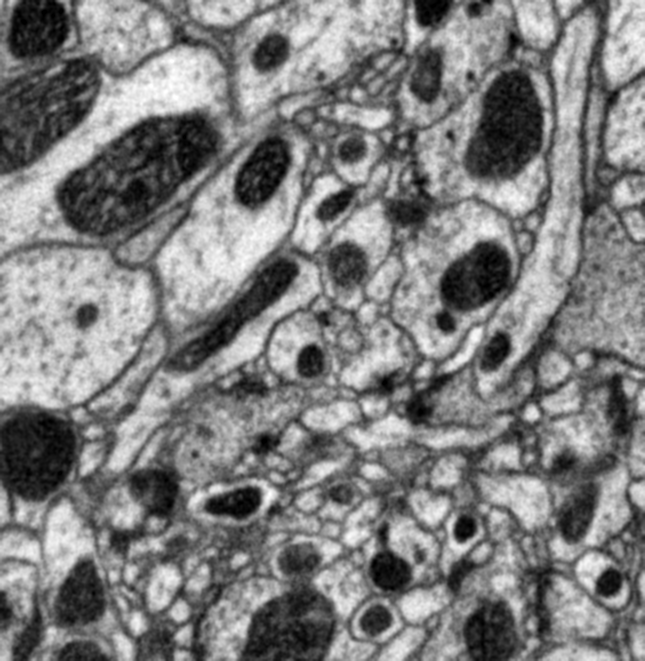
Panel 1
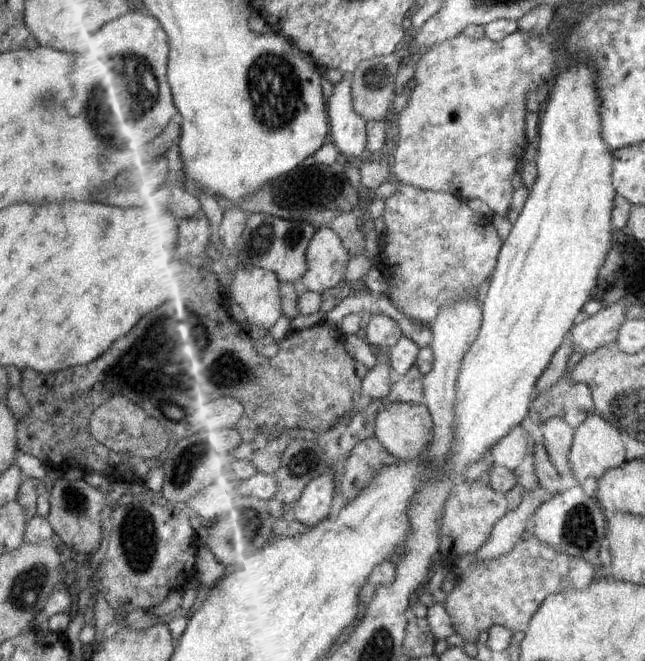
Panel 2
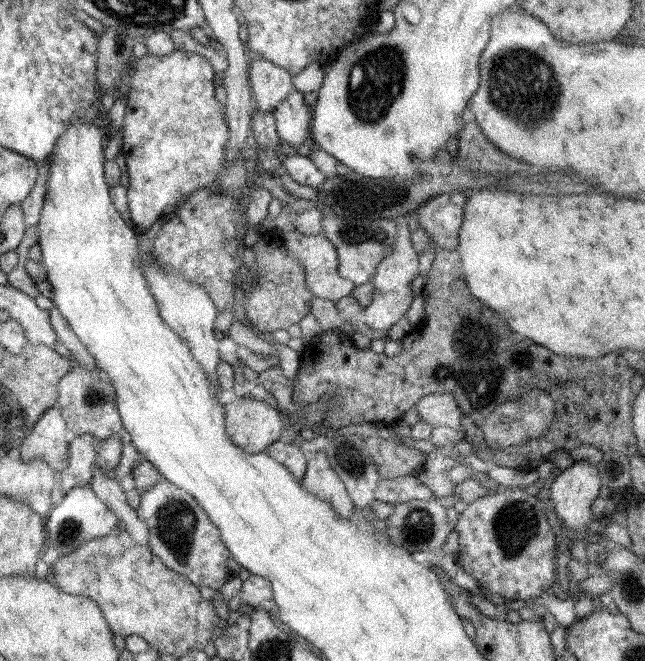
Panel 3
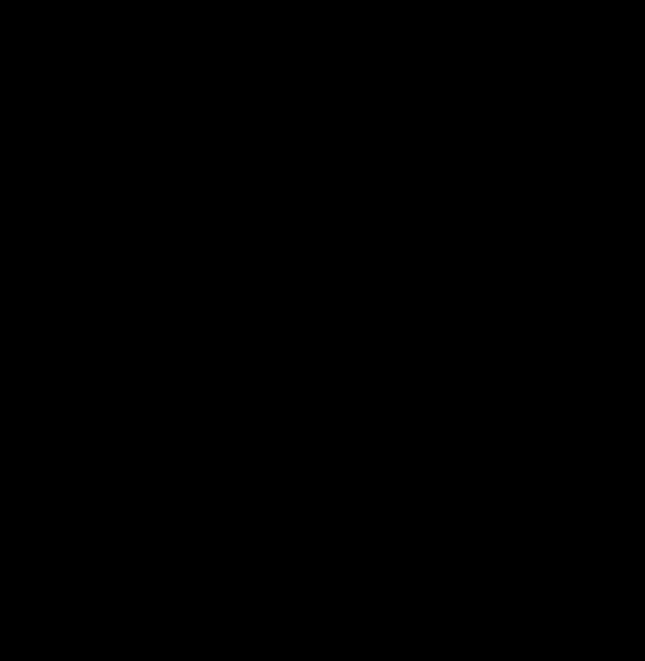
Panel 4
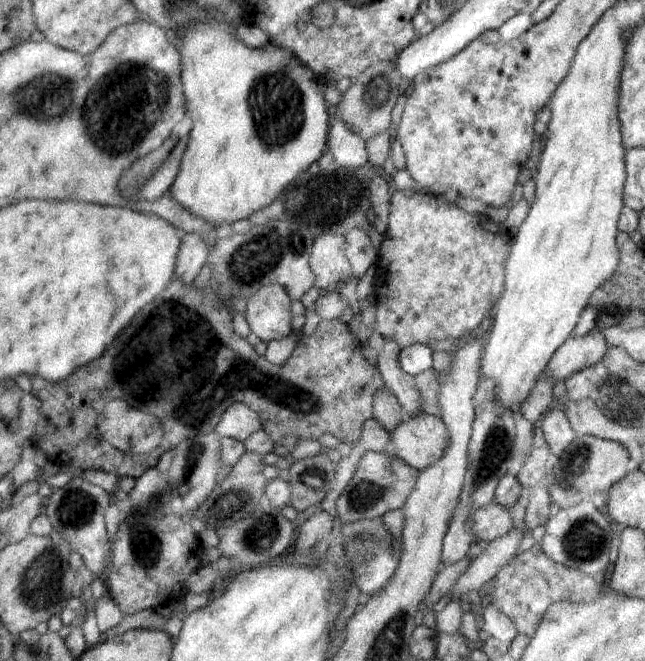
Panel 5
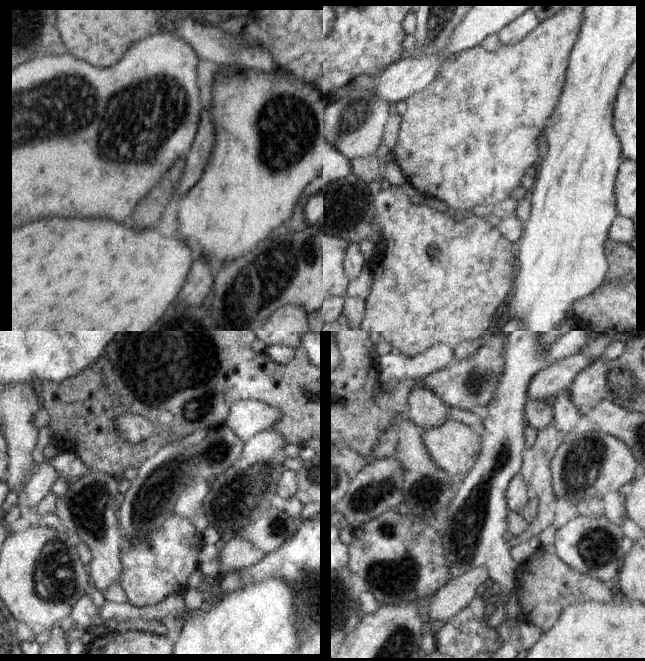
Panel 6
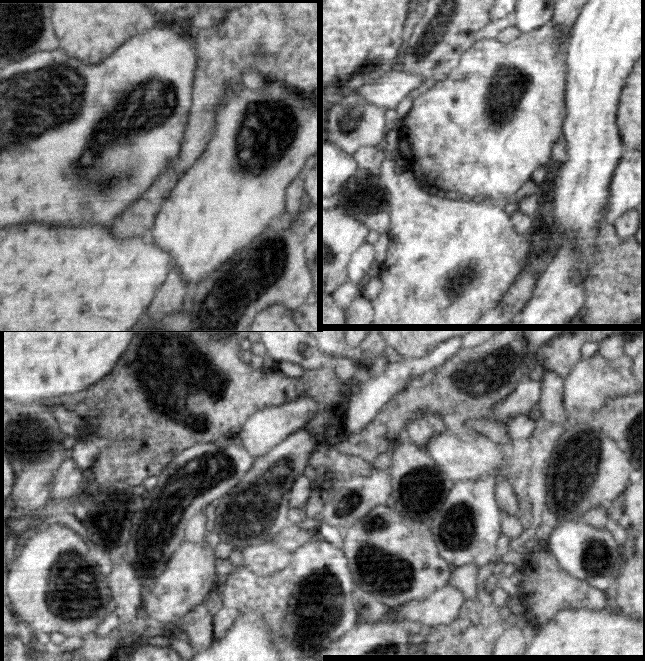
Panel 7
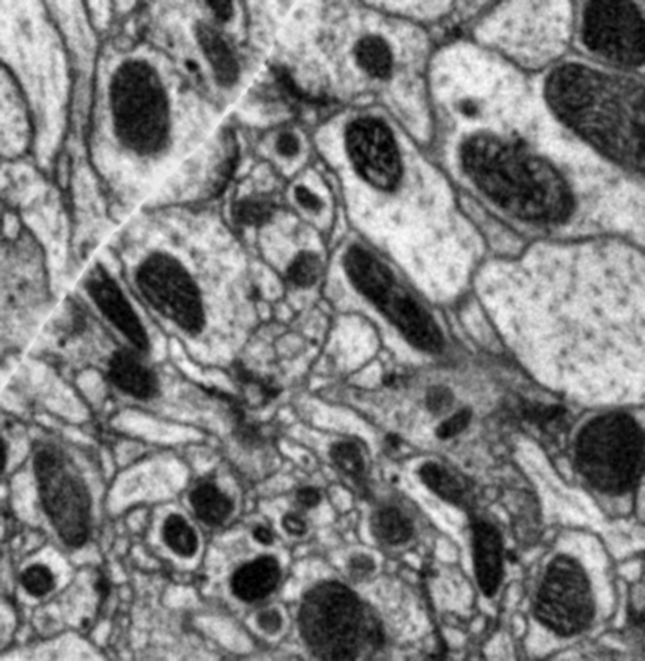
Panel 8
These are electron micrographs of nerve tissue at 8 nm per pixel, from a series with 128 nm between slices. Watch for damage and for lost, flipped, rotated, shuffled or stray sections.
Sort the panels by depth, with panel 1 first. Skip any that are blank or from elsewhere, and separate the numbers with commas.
1, 8, 7, 6, 5, 2, 3

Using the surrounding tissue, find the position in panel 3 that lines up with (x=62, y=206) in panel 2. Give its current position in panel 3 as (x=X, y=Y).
(x=584, y=201)

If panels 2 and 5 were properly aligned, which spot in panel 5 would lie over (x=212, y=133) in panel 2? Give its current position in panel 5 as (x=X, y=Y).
(x=214, y=138)

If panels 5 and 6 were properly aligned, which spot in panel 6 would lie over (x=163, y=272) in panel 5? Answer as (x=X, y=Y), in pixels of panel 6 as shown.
(x=175, y=282)

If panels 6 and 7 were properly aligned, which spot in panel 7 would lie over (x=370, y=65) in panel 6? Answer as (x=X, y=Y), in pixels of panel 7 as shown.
(x=374, y=53)

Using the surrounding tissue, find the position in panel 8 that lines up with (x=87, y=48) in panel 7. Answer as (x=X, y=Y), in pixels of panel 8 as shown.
(x=548, y=51)

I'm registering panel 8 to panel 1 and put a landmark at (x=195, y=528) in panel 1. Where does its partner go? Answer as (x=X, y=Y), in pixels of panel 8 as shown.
(x=446, y=533)

